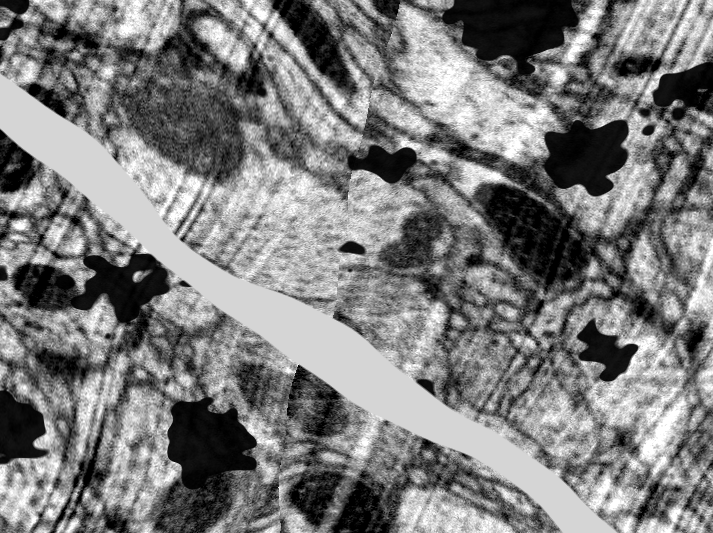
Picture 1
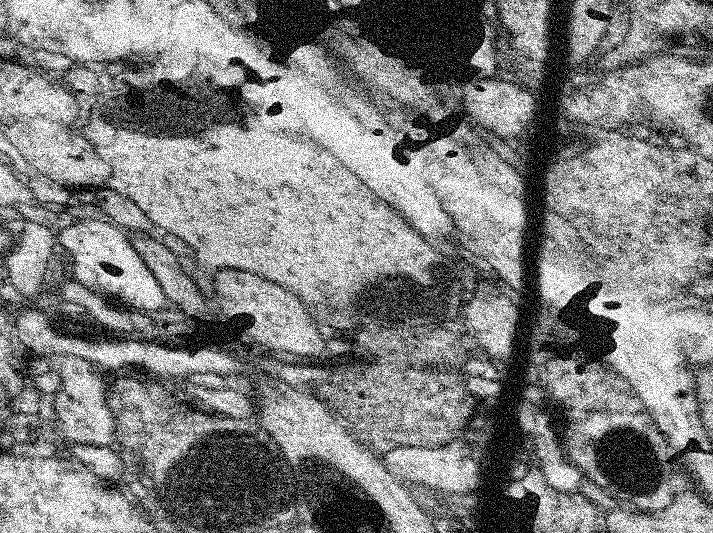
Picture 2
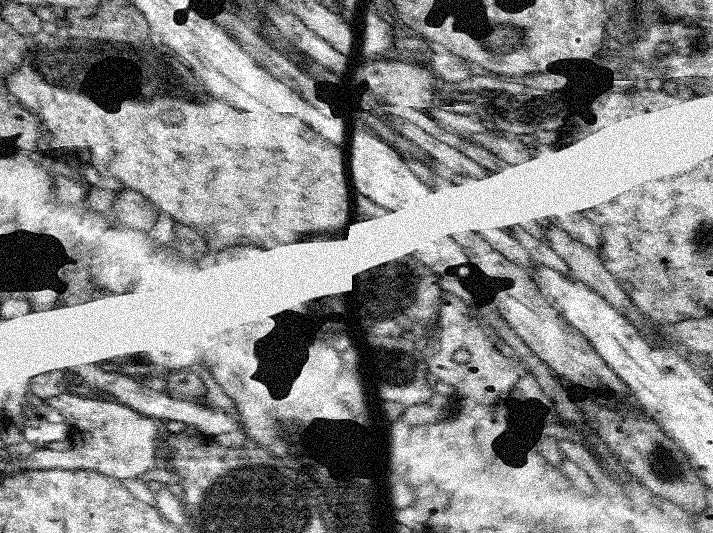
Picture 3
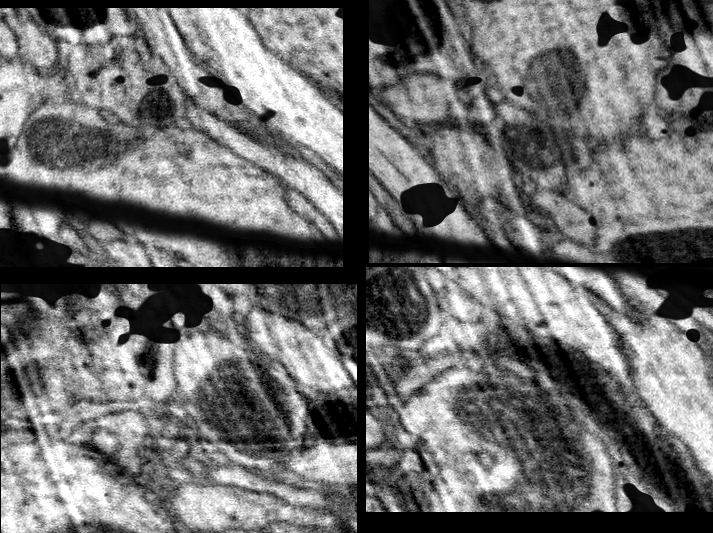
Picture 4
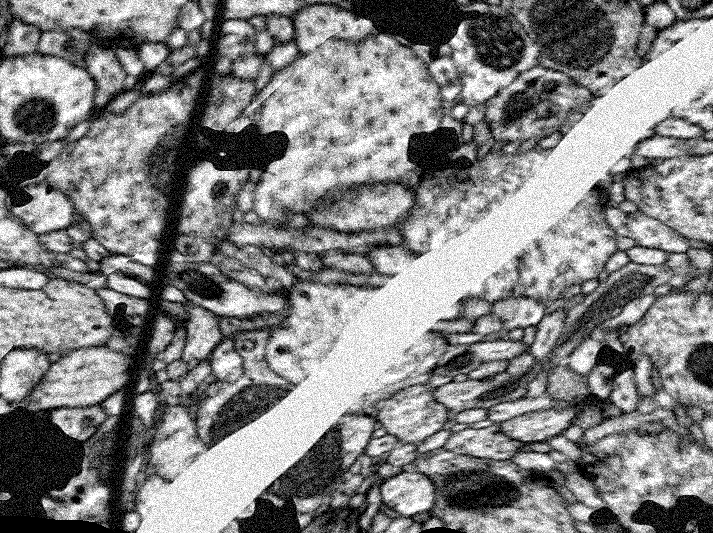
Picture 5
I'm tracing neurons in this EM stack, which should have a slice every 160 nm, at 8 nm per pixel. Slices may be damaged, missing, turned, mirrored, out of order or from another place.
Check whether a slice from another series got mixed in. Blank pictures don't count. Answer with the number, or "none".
5

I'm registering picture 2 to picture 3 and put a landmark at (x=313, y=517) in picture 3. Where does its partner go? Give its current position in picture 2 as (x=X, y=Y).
(x=288, y=499)

